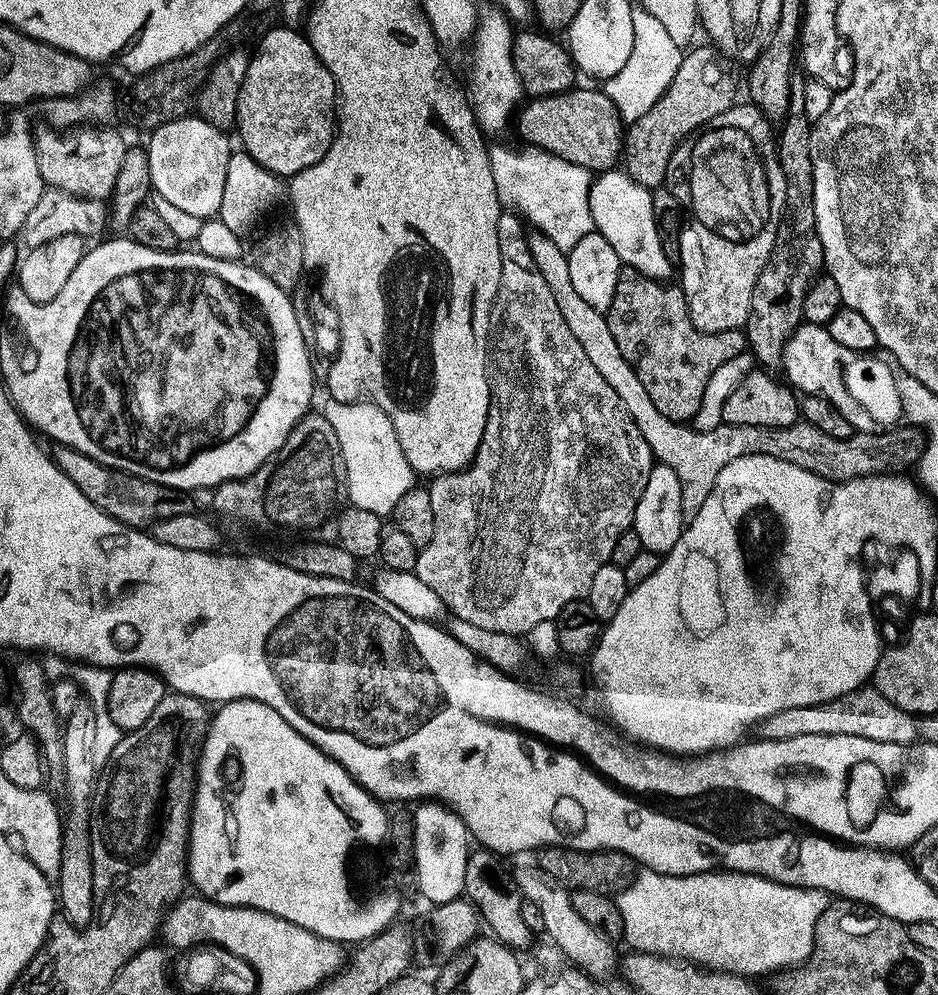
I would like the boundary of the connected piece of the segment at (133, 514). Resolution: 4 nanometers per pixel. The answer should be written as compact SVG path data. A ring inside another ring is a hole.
M57 447L54 452L56 465L110 518L114 518L127 528L137 530L155 529L158 522L164 522L170 518L182 518L182 514L196 512L198 506L192 500L193 497L187 492L179 492L173 488L162 486L158 482L143 480L132 476L129 472L117 472L115 468L107 468L96 460L91 460L86 454L82 454L73 448Z

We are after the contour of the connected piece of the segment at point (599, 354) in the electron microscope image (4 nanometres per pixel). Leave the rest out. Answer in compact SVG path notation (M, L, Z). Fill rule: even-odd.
M537 230L529 235L528 245L542 278L546 278L546 286L550 286L550 291L554 293L554 302L558 302L558 310L562 312L562 318L566 318L566 326L570 326L570 334L574 334L574 338L578 338L582 350L586 350L586 358L590 358L590 362L594 362L598 374L602 374L602 378L606 378L606 382L610 382L614 394L618 394L622 406L627 410L628 417L636 423L638 430L642 430L642 438L646 438L653 457L663 467L674 470L674 474L678 474L678 482L682 482L682 514L685 525L692 524L694 518L698 518L698 513L702 511L702 506L706 506L706 498L710 498L719 476L722 475L722 470L726 470L726 466L730 466L730 462L738 462L738 458L747 456L778 458L790 462L810 474L818 474L822 479L833 482L861 480L864 476L875 476L887 473L889 470L899 469L896 467L904 460L904 440L900 436L856 434L850 440L839 440L830 438L830 434L822 434L822 430L803 422L789 428L759 428L758 426L734 426L723 423L719 428L709 432L698 432L695 427L688 424L675 424L673 420L666 418L666 414L658 411L658 406L654 406L650 394L646 394L646 386L642 386L642 381L638 378L638 374L634 374L630 362L626 362L626 358L622 358L622 350L618 350L618 342L614 342L614 334L610 334L607 315L594 310L594 306L590 306L590 302L585 302L582 294L578 294L574 280L570 278L568 253L560 250L550 238Z

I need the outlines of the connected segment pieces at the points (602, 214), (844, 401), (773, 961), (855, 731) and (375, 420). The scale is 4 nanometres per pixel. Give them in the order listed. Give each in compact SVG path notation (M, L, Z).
M615 168L601 173L593 181L591 210L597 233L606 238L625 267L664 282L670 278L672 264L662 242L664 236L659 227L658 208L655 208L652 196L653 193L637 183L627 171Z
M806 322L787 343L781 367L783 372L786 372L787 383L801 395L821 396L824 400L830 401L840 414L848 412L848 408L852 408L852 412L856 412L856 416L863 416L866 413L864 408L855 402L845 382L845 374L848 373L849 368L848 360L854 353L855 351L834 340L825 325Z
M644 870L625 892L615 897L615 902L624 923L623 939L628 940L633 953L669 957L710 972L757 978L788 971L790 964L784 961L784 948L810 950L814 946L818 918L826 914L830 896L814 888L791 888L760 876L745 876L743 872L721 870L703 876L663 876Z
M874 686L859 688L846 694L840 700L826 702L822 706L806 706L798 710L782 710L774 718L759 725L759 735L766 740L789 740L790 738L810 738L811 736L849 736L866 738L870 742L887 744L914 744L920 736L917 717L898 710L894 702L886 702Z
M328 402L322 409L322 415L334 426L341 443L348 471L348 500L351 507L370 510L370 514L378 514L385 518L391 517L398 502L402 502L408 491L418 484L416 471L412 469L402 450L402 442L398 442L394 422L390 422L390 418L376 404L367 402Z

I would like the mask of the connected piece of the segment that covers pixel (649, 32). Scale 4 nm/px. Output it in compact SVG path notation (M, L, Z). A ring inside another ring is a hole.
M634 11L634 54L630 54L630 62L626 62L622 74L607 81L602 91L614 102L620 111L620 117L626 122L635 122L646 118L654 106L670 90L670 82L674 82L674 74L678 74L678 66L682 66L685 53L674 44L669 32L654 18L654 15L643 11Z

